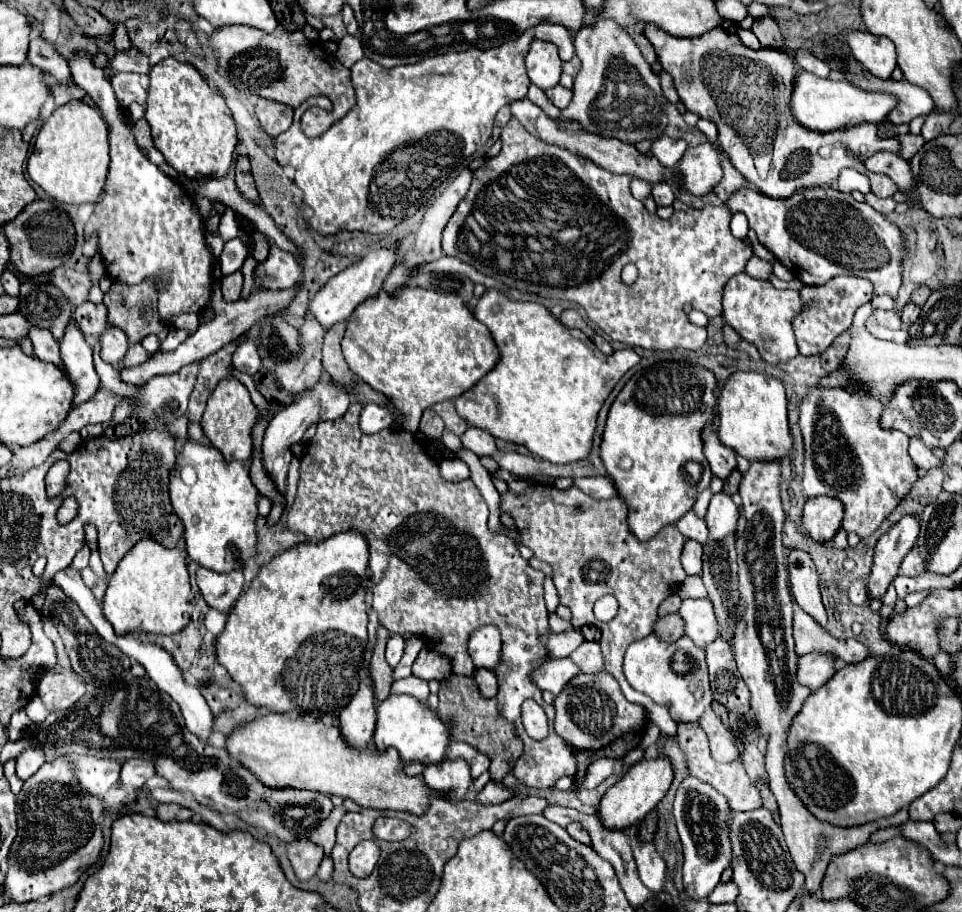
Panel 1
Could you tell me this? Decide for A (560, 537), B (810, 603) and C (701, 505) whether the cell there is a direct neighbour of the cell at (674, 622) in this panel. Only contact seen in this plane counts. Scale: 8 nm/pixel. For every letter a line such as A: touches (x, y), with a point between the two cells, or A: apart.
A: touches (654, 624)
B: apart
C: apart

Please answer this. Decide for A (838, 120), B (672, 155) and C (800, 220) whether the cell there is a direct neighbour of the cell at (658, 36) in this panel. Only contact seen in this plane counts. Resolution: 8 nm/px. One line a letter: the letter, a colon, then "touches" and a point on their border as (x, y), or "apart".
A: touches (818, 130)
B: apart
C: touches (789, 195)

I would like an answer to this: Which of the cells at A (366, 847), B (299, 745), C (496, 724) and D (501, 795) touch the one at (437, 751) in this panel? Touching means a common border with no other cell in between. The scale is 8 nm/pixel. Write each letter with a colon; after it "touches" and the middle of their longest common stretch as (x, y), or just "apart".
A: apart
B: touches (392, 749)
C: touches (445, 723)
D: apart

